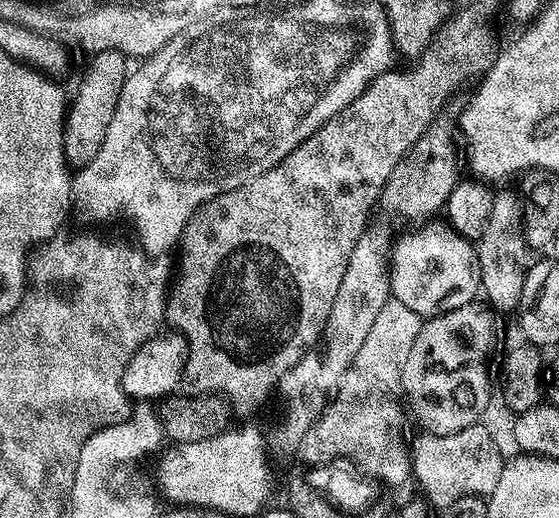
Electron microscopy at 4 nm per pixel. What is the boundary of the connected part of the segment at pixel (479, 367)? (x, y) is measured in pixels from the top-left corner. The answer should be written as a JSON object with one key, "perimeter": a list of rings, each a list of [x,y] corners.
{"perimeter":[[[479,304],[463,305],[449,313],[440,313],[437,317],[427,318],[421,324],[413,346],[406,355],[405,363],[401,368],[399,388],[404,391],[403,400],[406,405],[408,400],[417,423],[421,425],[419,428],[425,433],[446,435],[477,424],[483,418],[480,416],[483,415],[484,408],[492,397],[487,361],[492,353],[493,314],[483,304],[480,304],[481,306]]]}

